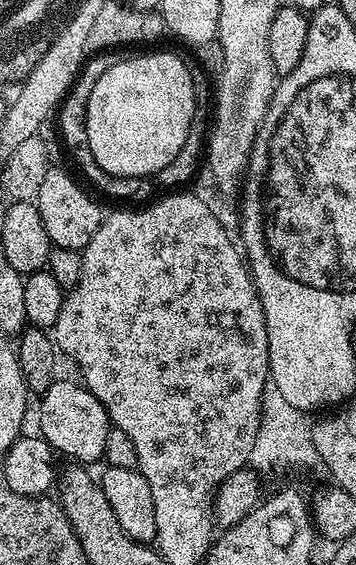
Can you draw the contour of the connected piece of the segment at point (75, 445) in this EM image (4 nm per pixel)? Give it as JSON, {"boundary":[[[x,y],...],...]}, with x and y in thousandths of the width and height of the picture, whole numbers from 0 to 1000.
{"boundary":[[[163,671],[132,685],[132,692],[112,697],[115,710],[115,759],[112,772],[163,804],[197,809],[197,818],[244,819],[239,816],[284,816],[301,791],[301,770],[312,747],[289,713],[256,699],[256,692],[236,680],[213,673],[180,674]]]}

